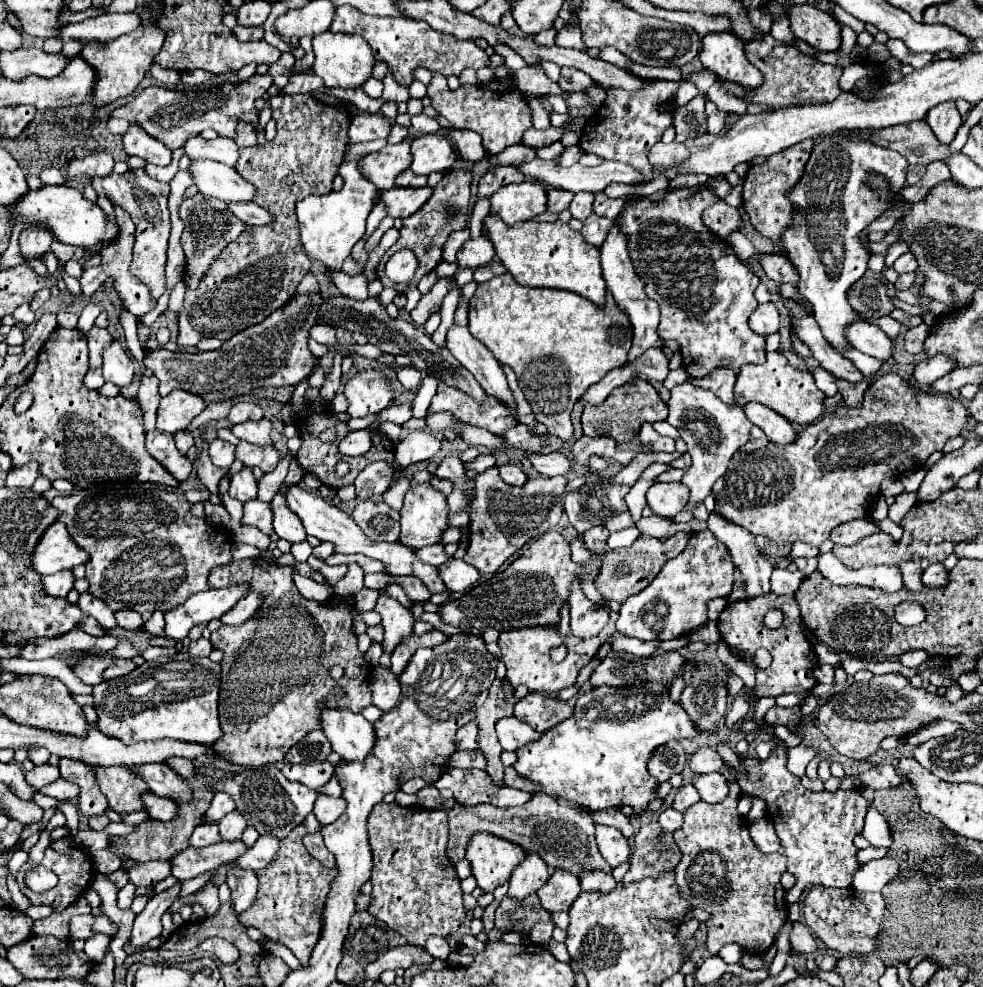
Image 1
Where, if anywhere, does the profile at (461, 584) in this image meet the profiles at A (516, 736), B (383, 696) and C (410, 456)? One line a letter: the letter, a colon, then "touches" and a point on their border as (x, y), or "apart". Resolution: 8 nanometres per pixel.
A: apart
B: apart
C: apart

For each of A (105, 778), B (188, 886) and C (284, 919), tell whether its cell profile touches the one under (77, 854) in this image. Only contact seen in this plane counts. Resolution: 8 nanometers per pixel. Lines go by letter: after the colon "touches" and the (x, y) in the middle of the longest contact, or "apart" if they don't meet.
A: apart
B: apart
C: apart

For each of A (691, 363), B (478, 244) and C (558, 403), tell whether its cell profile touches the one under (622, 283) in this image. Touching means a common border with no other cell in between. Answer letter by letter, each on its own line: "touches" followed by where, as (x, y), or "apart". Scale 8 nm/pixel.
A: touches (641, 280)
B: apart
C: touches (627, 318)

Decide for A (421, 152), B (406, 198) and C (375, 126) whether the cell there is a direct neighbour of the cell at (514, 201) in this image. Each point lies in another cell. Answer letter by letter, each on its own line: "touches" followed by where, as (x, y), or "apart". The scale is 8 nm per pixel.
A: apart
B: apart
C: apart

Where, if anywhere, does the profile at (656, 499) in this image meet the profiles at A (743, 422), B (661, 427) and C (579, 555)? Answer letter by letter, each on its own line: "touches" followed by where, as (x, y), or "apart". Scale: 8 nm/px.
A: touches (689, 493)
B: apart
C: apart

